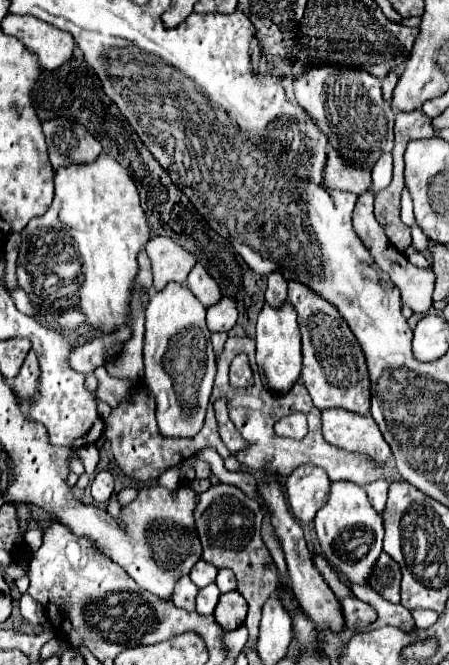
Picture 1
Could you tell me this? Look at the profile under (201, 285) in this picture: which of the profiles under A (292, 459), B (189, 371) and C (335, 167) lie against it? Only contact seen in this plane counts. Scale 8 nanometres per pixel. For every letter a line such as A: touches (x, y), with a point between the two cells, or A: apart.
A: apart
B: touches (195, 296)
C: apart

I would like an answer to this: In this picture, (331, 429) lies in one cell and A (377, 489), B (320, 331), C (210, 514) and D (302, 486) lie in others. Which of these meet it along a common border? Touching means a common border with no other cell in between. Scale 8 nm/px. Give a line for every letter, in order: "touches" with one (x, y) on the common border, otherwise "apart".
A: apart
B: touches (346, 410)
C: apart
D: apart

